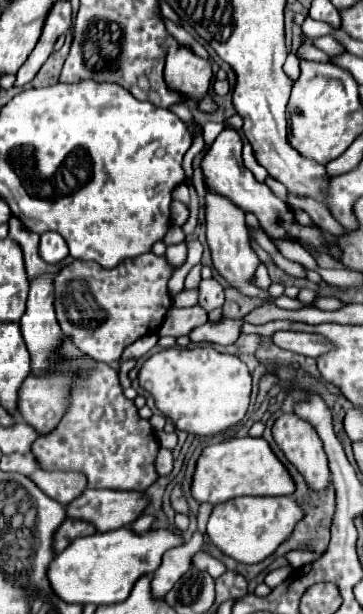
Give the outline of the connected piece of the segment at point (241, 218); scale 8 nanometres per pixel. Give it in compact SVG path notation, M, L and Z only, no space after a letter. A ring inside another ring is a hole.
M207 189L205 195L205 225L207 225L207 243L213 255L213 267L243 295L251 295L251 297L261 297L261 299L269 299L267 291L261 291L255 285L249 285L249 279L255 275L255 267L259 265L259 259L255 255L255 251L249 245L249 229L245 223L245 213L235 207L229 199L213 193Z

